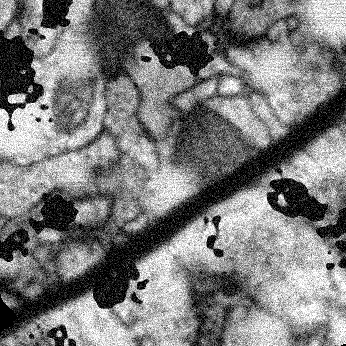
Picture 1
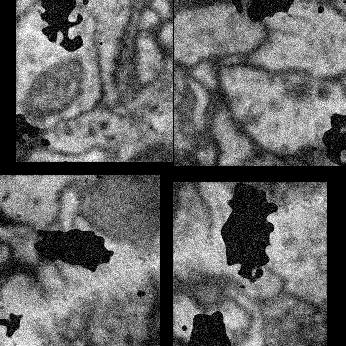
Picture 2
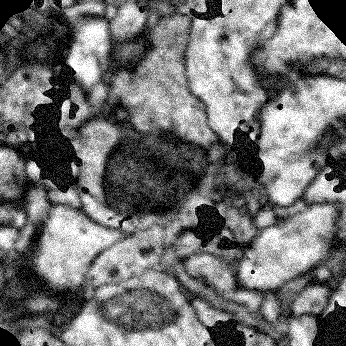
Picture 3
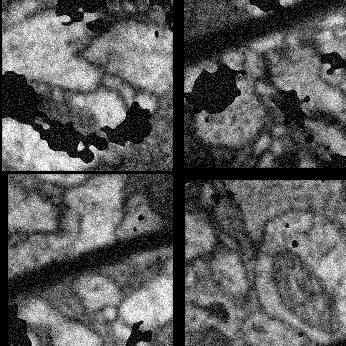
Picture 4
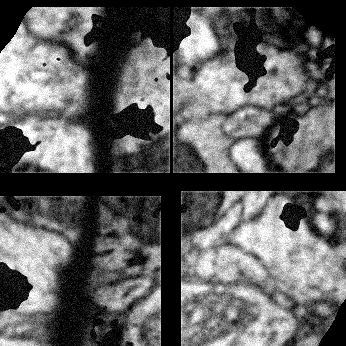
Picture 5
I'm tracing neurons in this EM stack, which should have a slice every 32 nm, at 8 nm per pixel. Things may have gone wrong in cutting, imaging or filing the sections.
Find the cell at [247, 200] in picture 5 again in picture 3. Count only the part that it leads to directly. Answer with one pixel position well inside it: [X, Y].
[71, 197]

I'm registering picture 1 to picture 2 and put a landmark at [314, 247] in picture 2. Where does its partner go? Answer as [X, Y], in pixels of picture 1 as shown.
[274, 265]

